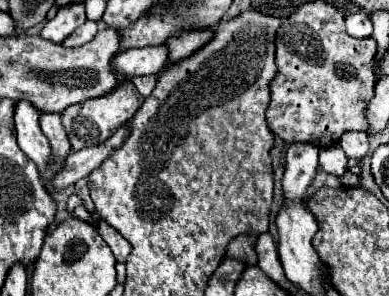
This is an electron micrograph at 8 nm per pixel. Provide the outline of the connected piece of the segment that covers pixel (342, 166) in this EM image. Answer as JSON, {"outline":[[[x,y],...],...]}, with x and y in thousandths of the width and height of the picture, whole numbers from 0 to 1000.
{"outline":[[[871,486],[861,493],[846,493],[846,500],[825,500],[820,507],[820,561],[846,581],[846,588],[861,588],[861,595],[882,595],[892,581],[892,527],[887,514],[877,507]]]}

